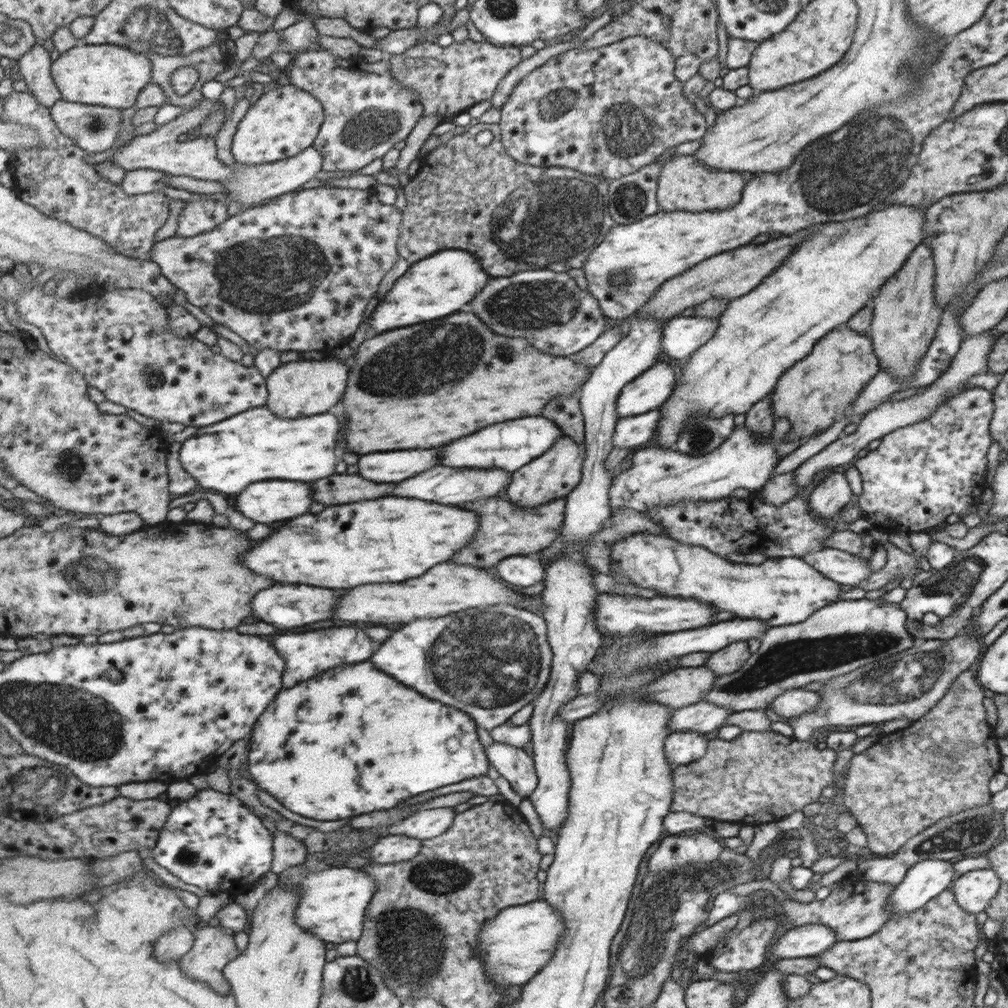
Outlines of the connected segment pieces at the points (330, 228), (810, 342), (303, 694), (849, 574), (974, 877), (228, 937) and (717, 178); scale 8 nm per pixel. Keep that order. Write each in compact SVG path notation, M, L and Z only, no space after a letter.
M320 187L304 189L279 196L268 204L257 205L243 211L233 212L221 226L190 238L172 237L158 242L152 248L152 260L161 267L162 273L179 289L184 291L186 300L193 306L211 317L214 321L237 333L249 345L258 351L272 348L273 350L296 350L300 354L309 350L323 350L325 346L334 348L342 346L357 330L361 322L363 308L367 300L375 294L375 288L381 286L379 280L385 278L385 272L390 272L397 260L397 224L401 224L401 214L395 206L379 204L375 198L375 188L365 190L353 188Z
M889 204L857 219L819 223L817 230L809 234L799 247L795 247L757 287L740 298L731 299L726 310L718 316L718 325L712 337L688 356L671 394L660 408L660 420L655 432L658 448L674 449L679 431L691 417L745 414L752 404L771 393L780 376L798 360L806 358L819 339L870 304L877 290L902 267L913 248L922 243L923 210L921 206L913 208Z
M363 662L363 664L333 668L307 680L307 682L281 691L278 698L272 702L271 708L263 713L261 720L252 731L248 755L249 764L251 764L249 772L259 789L272 795L291 812L297 812L301 816L317 820L351 819L354 816L367 815L369 812L387 811L399 806L401 800L410 796L417 796L417 794L432 791L445 785L485 775L489 761L477 740L475 727L474 721L466 713L445 705L441 701L431 700L430 697L423 696L422 693L415 692L414 689L408 688L401 682L394 680L393 677L387 676L387 673L375 668L371 662Z
M824 547L808 552L801 559L837 584L849 584L851 587L864 582L871 573L867 560L839 549Z
M991 868L964 872L949 885L954 900L963 910L974 914L986 910L1000 887L1001 881Z
M208 925L200 929L194 929L194 931L194 948L179 960L180 967L184 970L184 973L195 980L207 981L211 988L214 988L218 993L231 994L232 986L224 971L226 966L242 953L242 950L239 950L237 944L235 944L234 933L222 926L215 928L215 926Z
M693 155L671 157L665 161L657 178L656 202L663 212L701 212L729 208L739 200L743 178L737 172L713 172L697 164Z

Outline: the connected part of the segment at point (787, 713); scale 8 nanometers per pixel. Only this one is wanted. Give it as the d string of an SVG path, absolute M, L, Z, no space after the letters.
M793 689L775 697L769 709L776 715L789 719L813 711L819 703L820 699L816 692Z

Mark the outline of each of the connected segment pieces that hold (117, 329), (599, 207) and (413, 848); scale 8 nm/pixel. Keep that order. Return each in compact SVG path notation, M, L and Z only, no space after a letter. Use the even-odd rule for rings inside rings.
M31 270L26 278L20 279L21 282L27 283L28 285L27 288L23 289L20 293L16 303L17 315L20 316L21 320L37 326L46 337L48 346L50 346L52 351L59 357L59 360L72 366L75 370L82 372L90 386L94 386L100 390L106 400L110 400L115 404L121 404L121 406L127 409L134 410L143 416L159 420L160 422L179 422L179 424L183 424L184 426L196 426L199 430L201 428L208 428L212 424L223 422L233 415L241 414L243 411L266 406L268 396L270 395L268 382L256 366L247 367L239 361L231 361L220 353L213 352L208 344L197 340L193 336L188 336L188 338L177 336L170 329L170 326L168 326L168 308L164 308L150 292L139 288L123 288L121 290L107 290L103 288L101 292L97 290L97 294L93 294L88 298L72 299L68 296L57 297L53 295L53 293L45 293L43 291L43 284L39 287L33 285L35 284L35 281L33 281L34 278L35 271Z
M477 123L473 126L470 126L467 131L459 134L454 135L452 138L447 140L442 145L435 146L433 148L430 148L429 153L427 155L424 155L419 159L419 169L417 170L417 173L413 178L409 179L409 183L403 188L403 192L405 195L405 203L407 204L405 208L403 208L403 240L399 240L399 256L403 256L403 258L409 263L418 262L418 260L421 260L422 258L429 257L430 255L433 255L434 252L442 251L443 249L465 249L467 252L470 252L477 258L479 256L479 260L483 260L483 268L487 268L485 272L487 272L488 276L491 277L497 277L497 276L511 276L515 275L519 271L531 271L531 270L543 270L543 269L549 269L552 271L557 271L559 273L565 273L570 268L582 268L583 262L585 262L585 258L597 248L597 244L605 238L606 233L610 231L610 229L615 225L613 222L613 219L610 217L610 215L607 213L607 208L609 206L613 205L613 197L611 192L609 192L609 182L611 180L603 179L603 176L587 176L587 174L583 174L583 172L577 172L573 169L567 169L567 168L561 168L561 167L531 167L530 165L523 165L518 163L515 159L511 158L511 156L506 152L506 149L504 148L501 136L500 136L500 128L498 127L498 123L493 124L486 124L486 123ZM481 130L489 130L491 132L493 138L491 139L490 143L487 144L487 146L479 147L475 143L475 135L478 132L481 132Z
M386 835L367 849L375 864L400 863L411 860L421 850L422 841L405 835Z

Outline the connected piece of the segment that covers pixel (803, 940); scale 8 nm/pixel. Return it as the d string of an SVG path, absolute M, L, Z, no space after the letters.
M822 924L790 926L775 943L778 959L813 957L836 943L831 930Z

